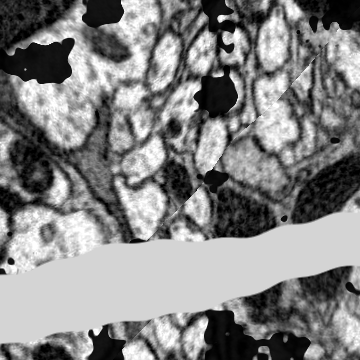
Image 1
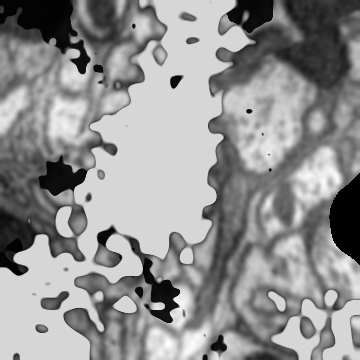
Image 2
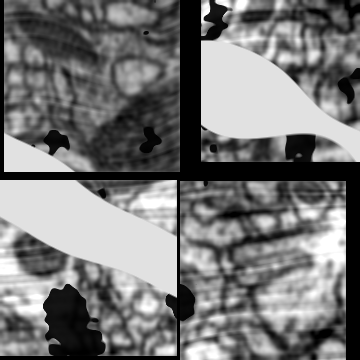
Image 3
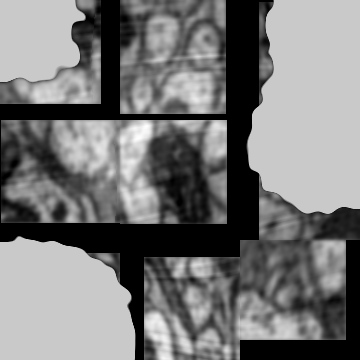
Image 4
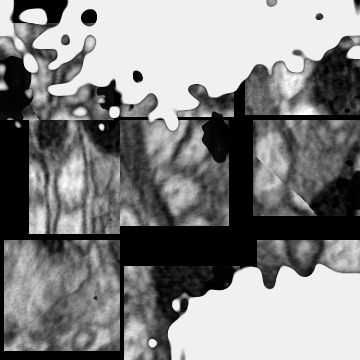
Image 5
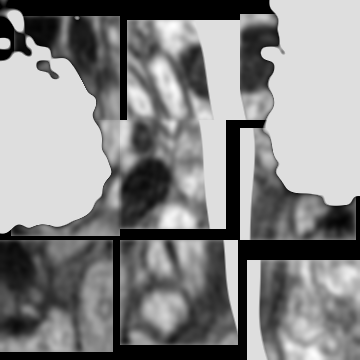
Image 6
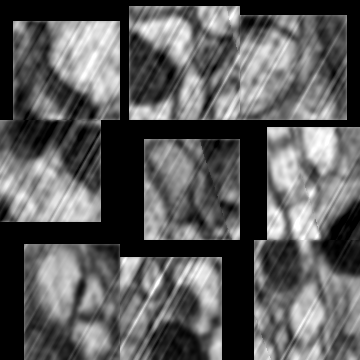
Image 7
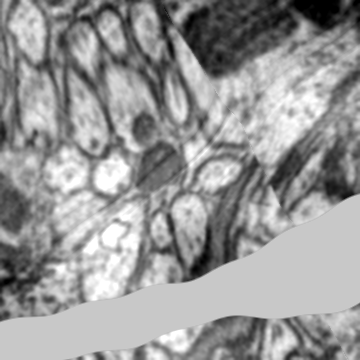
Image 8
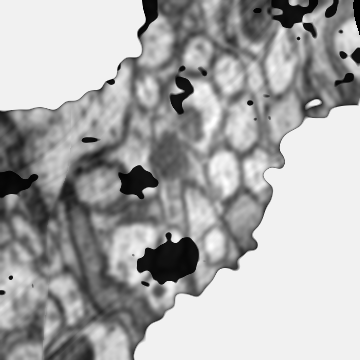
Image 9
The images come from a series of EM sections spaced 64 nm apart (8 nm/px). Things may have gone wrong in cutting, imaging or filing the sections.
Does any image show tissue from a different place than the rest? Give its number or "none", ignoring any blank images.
3

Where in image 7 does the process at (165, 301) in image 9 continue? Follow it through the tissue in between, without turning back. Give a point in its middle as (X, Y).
(92, 338)

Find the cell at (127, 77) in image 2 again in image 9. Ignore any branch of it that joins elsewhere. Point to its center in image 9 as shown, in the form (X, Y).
(228, 73)

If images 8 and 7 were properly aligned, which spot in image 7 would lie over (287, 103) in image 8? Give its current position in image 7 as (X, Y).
(90, 40)

